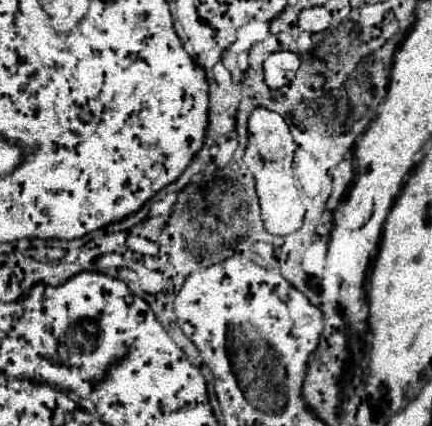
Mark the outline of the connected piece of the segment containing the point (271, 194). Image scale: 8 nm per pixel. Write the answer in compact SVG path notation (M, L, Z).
M254 107L246 123L246 135L248 135L248 143L244 151L244 165L250 171L250 175L256 179L262 225L270 235L290 235L302 225L304 205L298 195L294 171L290 167L294 155L294 143L288 125L278 113L266 107Z

